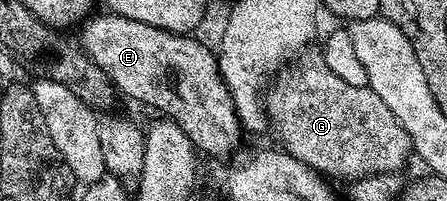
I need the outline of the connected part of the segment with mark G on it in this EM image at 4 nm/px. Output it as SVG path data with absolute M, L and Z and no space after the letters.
M321 61L302 63L298 71L292 72L290 76L281 75L277 76L279 79L275 81L274 88L272 83L264 95L264 114L269 126L274 126L274 131L282 142L279 143L281 150L326 177L335 175L338 179L357 181L366 178L367 175L401 172L406 158L411 158L412 155L410 138L400 121L396 121L388 105L384 105L384 101L376 97L373 89L348 85L348 81L336 77L336 73L332 73L332 69L328 69Z

